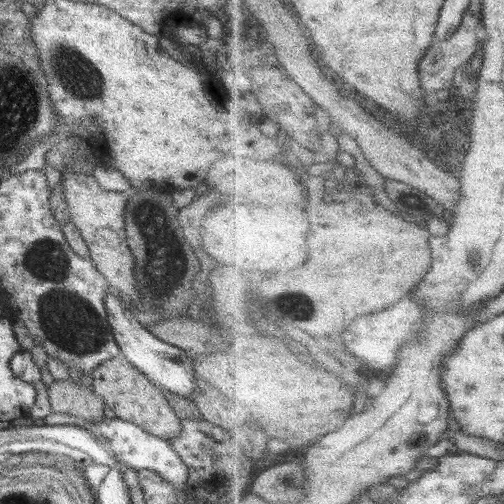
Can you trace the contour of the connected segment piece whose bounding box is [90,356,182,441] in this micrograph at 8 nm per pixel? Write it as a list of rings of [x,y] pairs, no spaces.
[[[116,356],[100,363],[90,372],[94,393],[100,396],[108,408],[114,410],[118,419],[136,424],[150,434],[168,441],[177,437],[182,430],[181,420],[177,415],[175,402],[162,392],[126,358]]]

